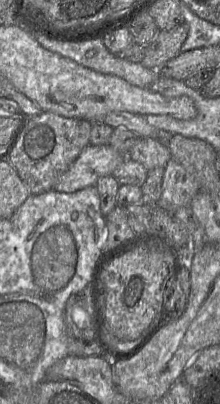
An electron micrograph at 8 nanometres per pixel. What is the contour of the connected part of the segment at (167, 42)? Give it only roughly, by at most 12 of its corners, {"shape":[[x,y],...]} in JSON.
{"shape":[[187,24],[160,30],[145,46],[144,67],[157,69],[181,52]]}

